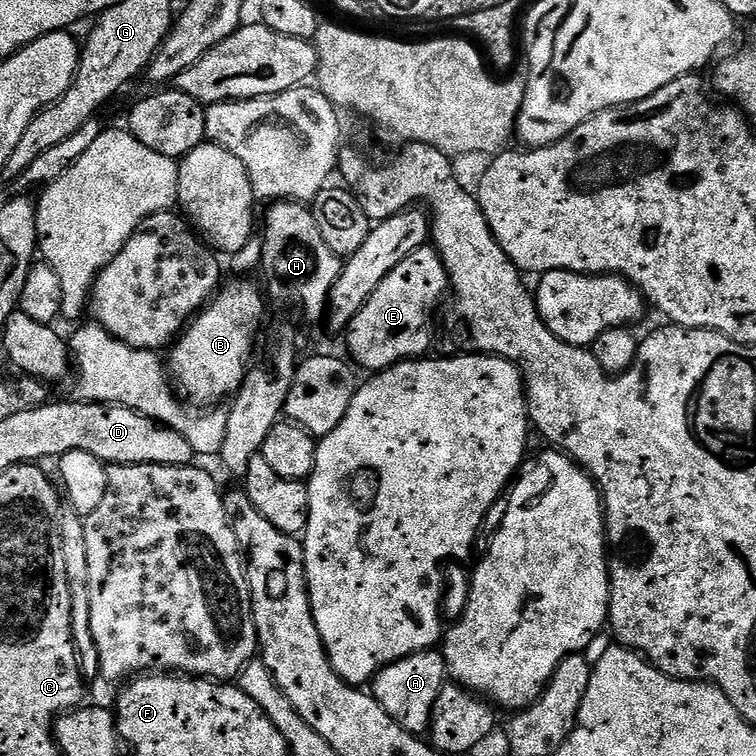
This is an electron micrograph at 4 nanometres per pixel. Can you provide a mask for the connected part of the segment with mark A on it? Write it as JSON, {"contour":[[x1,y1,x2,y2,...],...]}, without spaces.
{"contour":[[440,650,415,652,390,666,383,668,376,679,371,681,372,696,402,726,413,736,423,737,432,727,432,711,434,702,438,702,438,694,446,683,444,654]]}

